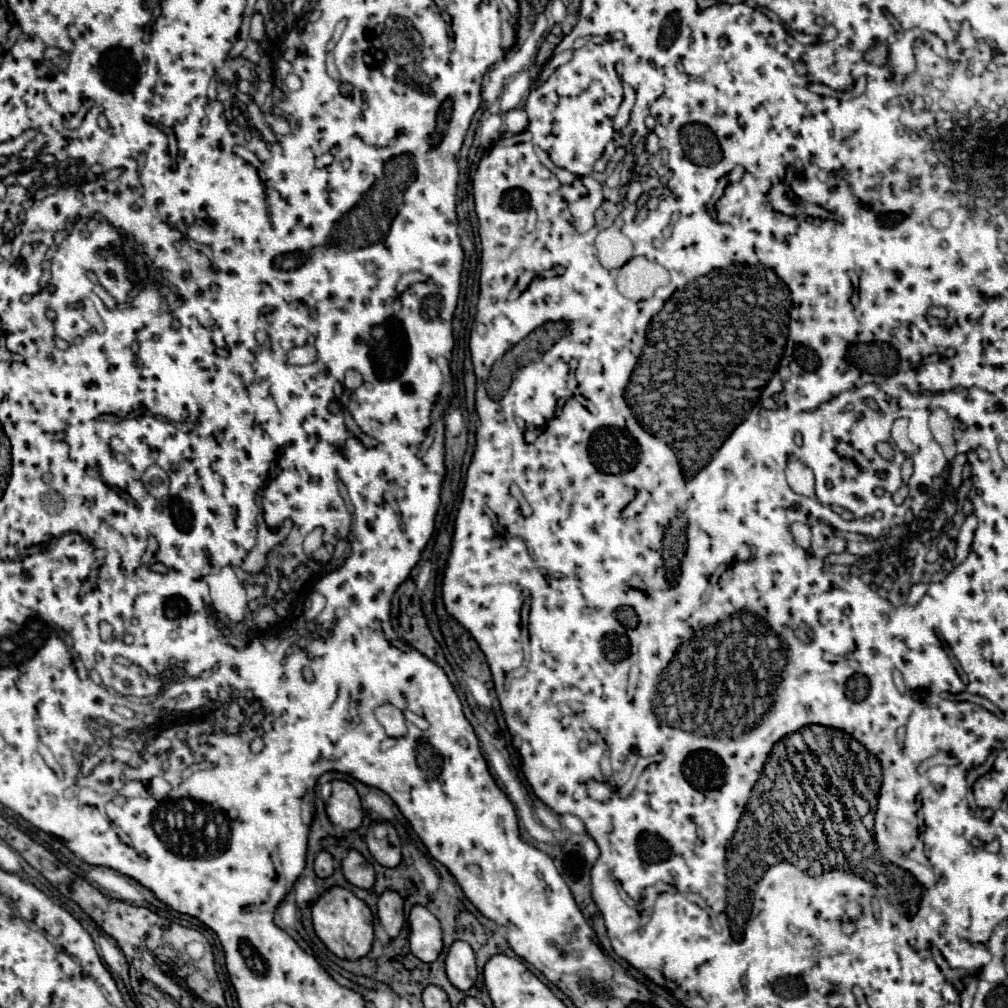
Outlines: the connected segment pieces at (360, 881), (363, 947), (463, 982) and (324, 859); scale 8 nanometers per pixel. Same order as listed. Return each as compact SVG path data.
M357 850L347 852L347 856L341 862L341 872L349 880L349 884L357 888L373 888L375 884L373 866Z
M329 888L313 904L313 928L321 942L341 960L363 958L373 944L373 916L369 906L345 888Z
M453 942L447 958L445 958L445 972L451 984L459 990L469 990L475 984L477 978L477 966L475 966L475 954L467 942Z
M319 852L315 858L315 874L319 878L327 878L333 874L333 858L329 852Z

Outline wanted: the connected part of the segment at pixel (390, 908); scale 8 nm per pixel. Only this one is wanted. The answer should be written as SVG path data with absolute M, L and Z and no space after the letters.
M383 892L379 902L377 902L377 918L381 922L381 926L385 928L385 932L389 934L389 938L397 938L399 930L405 922L403 916L403 898L397 892Z

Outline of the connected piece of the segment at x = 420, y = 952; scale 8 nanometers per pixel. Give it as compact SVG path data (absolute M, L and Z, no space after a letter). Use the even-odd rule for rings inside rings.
M413 906L409 912L409 926L411 926L409 934L411 952L423 962L433 962L443 948L441 926L437 918L427 908Z

